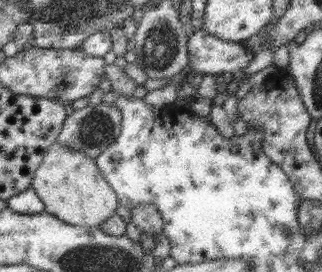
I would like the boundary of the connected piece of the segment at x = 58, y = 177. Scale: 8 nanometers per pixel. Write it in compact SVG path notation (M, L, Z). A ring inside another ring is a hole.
M59 141L44 156L34 176L32 188L46 204L46 212L72 225L100 228L109 217L117 213L121 204L113 185L105 178L95 158Z

